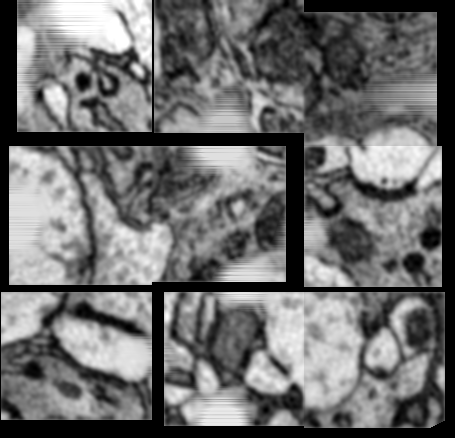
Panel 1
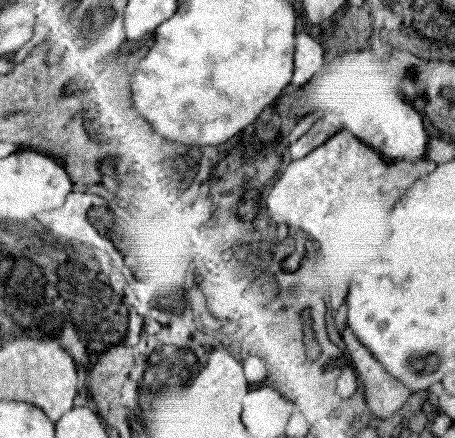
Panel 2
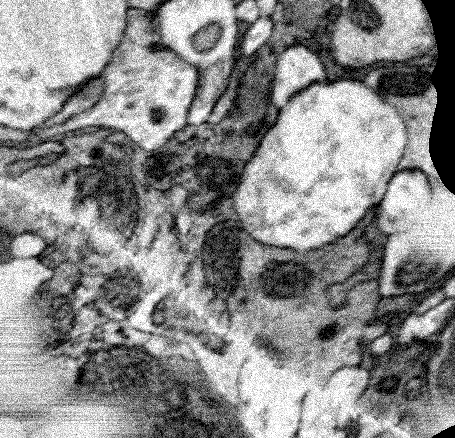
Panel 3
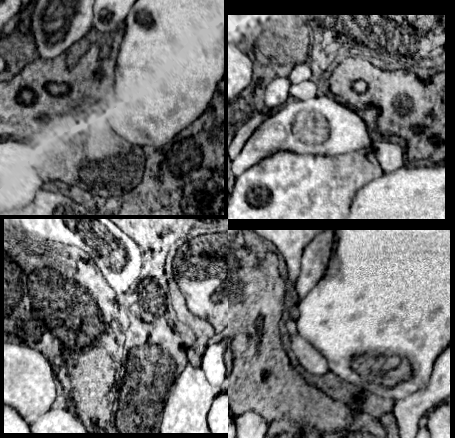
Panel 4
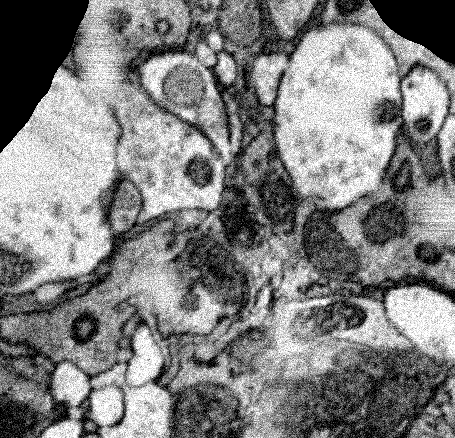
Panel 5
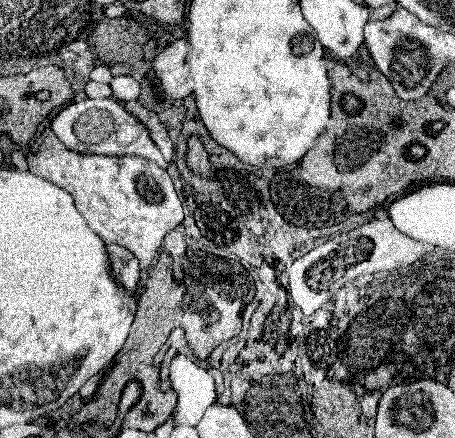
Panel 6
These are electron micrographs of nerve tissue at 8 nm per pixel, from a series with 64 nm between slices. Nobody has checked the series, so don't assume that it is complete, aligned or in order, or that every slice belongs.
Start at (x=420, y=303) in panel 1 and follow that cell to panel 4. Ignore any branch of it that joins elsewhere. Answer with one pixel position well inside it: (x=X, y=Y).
(x=76, y=4)

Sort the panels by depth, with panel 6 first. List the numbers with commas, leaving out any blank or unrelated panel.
6, 5, 4, 3, 2, 1

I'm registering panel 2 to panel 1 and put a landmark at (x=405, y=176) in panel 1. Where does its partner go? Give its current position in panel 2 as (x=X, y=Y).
(x=16, y=160)

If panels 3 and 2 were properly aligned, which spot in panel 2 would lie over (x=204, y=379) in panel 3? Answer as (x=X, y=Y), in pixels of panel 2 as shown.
(x=73, y=239)

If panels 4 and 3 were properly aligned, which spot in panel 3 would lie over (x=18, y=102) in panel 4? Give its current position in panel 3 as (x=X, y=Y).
(x=323, y=340)

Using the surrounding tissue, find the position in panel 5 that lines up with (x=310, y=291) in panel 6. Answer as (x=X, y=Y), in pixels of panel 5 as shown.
(x=294, y=330)

